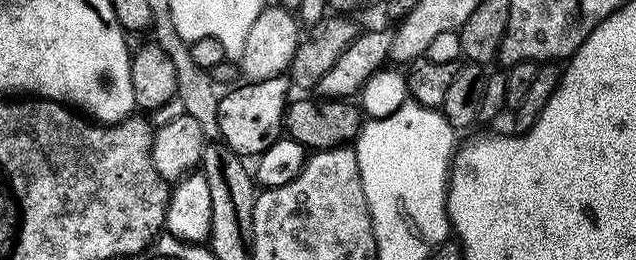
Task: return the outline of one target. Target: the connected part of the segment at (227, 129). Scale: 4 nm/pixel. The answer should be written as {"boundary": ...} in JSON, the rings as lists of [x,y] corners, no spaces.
{"boundary":[[[277,75],[243,84],[219,98],[218,126],[221,131],[219,140],[233,149],[239,157],[255,159],[282,135],[285,128],[284,112],[290,102],[288,96],[290,81],[287,76]]]}

